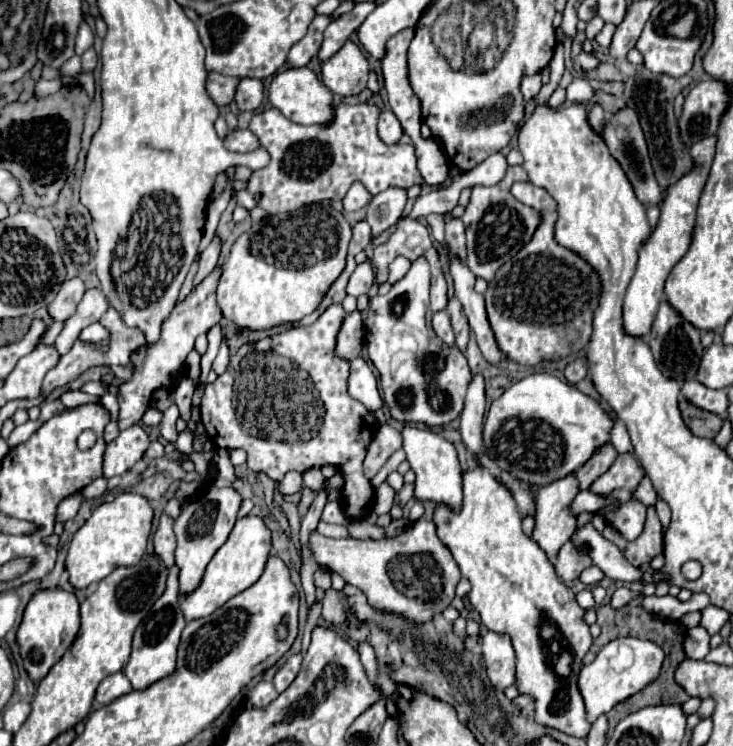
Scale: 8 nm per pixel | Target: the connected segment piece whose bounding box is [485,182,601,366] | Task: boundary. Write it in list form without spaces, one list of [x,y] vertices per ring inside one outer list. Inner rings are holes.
[[[515,182],[511,194],[519,202],[537,208],[543,222],[533,240],[513,260],[505,262],[487,286],[485,306],[497,346],[505,358],[521,366],[555,362],[579,354],[591,336],[591,318],[601,294],[601,282],[585,260],[553,240],[557,204],[553,204],[553,198],[543,188],[531,182]]]

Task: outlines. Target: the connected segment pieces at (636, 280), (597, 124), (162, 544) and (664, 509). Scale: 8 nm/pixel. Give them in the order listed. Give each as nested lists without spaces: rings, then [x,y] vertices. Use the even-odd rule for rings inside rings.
[[[695,166],[693,172],[685,176],[685,180],[679,180],[665,194],[665,200],[661,204],[661,220],[657,224],[657,230],[651,234],[649,242],[639,250],[637,270],[625,294],[623,320],[625,320],[625,330],[629,334],[635,334],[635,336],[647,334],[653,324],[653,316],[657,316],[657,304],[661,302],[667,274],[677,264],[677,260],[681,260],[681,256],[685,256],[685,252],[689,250],[689,236],[693,232],[693,216],[695,216],[697,200],[701,196],[701,188],[705,186],[705,180],[707,180],[707,170]]]
[[[595,104],[588,112],[588,122],[594,131],[600,133],[607,121],[604,110],[600,105]]]
[[[165,512],[159,518],[159,526],[157,532],[153,536],[153,544],[155,544],[155,552],[157,556],[161,556],[161,560],[165,560],[165,566],[171,568],[175,562],[175,534],[173,534],[173,518],[169,518]]]
[[[657,500],[655,510],[657,510],[657,514],[659,514],[659,520],[661,520],[661,526],[663,526],[663,534],[665,534],[665,532],[667,532],[667,528],[669,528],[669,522],[671,522],[669,506],[667,506],[663,500]]]

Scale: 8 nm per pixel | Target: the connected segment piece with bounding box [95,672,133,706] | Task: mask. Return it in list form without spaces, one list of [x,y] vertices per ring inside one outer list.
[[[117,672],[117,674],[107,676],[107,678],[99,684],[99,688],[97,688],[97,692],[95,692],[95,700],[97,700],[101,706],[105,706],[105,704],[113,702],[115,698],[119,698],[119,696],[123,696],[123,694],[129,694],[131,690],[133,690],[133,686],[129,684],[129,680],[125,680],[125,674],[123,674],[123,672]]]

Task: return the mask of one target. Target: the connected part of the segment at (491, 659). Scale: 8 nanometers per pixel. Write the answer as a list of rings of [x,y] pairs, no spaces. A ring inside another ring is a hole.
[[[487,632],[483,636],[483,658],[487,678],[497,690],[505,690],[515,684],[515,650],[507,634]]]

